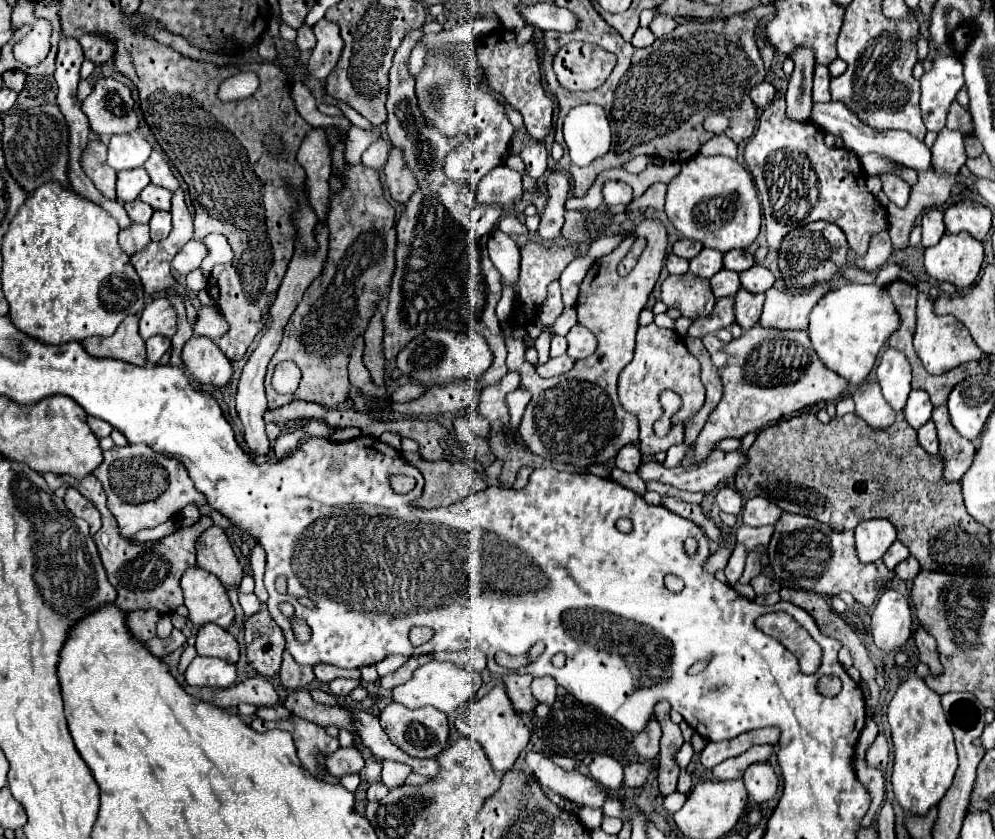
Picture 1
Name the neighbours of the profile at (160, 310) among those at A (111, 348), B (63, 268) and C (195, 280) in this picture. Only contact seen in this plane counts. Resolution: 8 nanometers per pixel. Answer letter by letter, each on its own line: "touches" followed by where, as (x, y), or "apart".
A: touches (138, 330)
B: touches (143, 307)
C: apart

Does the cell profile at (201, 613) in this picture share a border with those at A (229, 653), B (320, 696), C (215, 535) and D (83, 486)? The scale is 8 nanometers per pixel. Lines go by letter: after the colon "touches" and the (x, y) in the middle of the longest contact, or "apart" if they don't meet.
A: touches (215, 623)
B: apart
C: touches (214, 575)
D: touches (180, 580)

